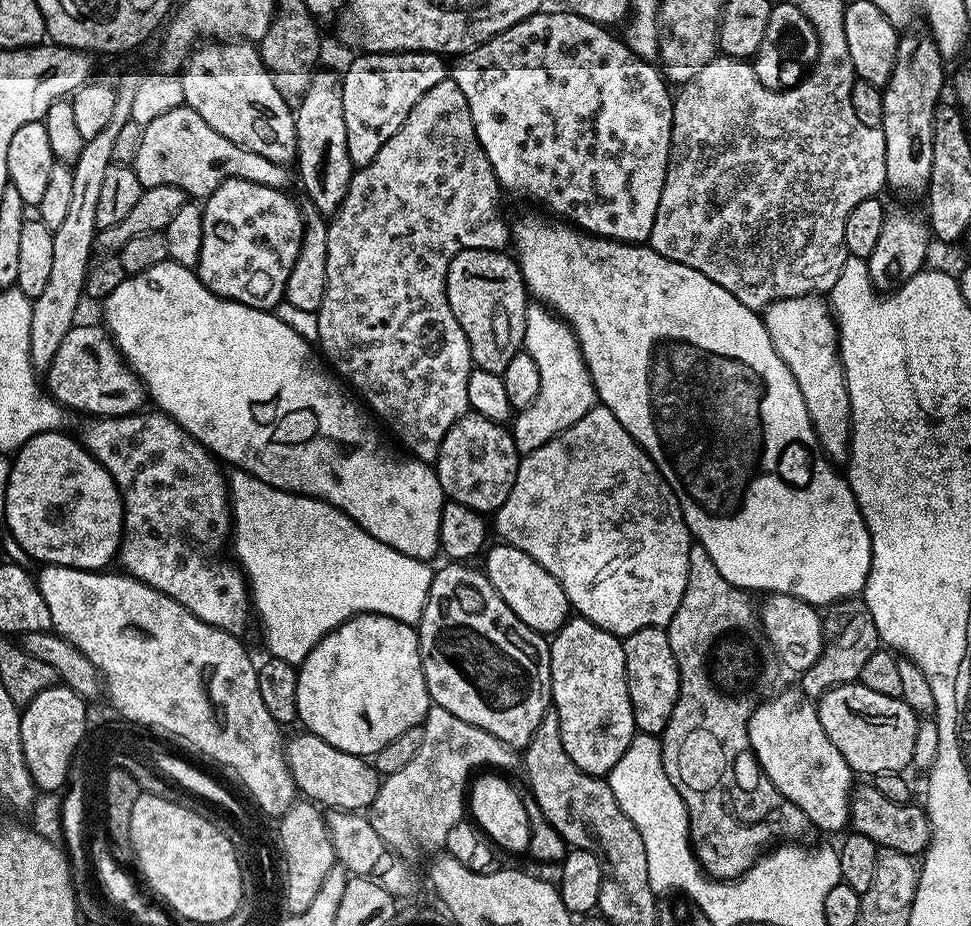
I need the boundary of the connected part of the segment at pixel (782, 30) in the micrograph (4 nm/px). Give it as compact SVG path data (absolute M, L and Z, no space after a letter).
M795 2L788 4L773 3L770 22L766 22L766 34L762 38L762 46L756 51L751 61L752 70L758 74L762 86L783 90L795 88L809 72L818 58L818 34L814 26L798 10Z

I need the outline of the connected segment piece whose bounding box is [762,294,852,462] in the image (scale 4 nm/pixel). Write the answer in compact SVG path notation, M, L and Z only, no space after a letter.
M819 295L799 296L775 300L763 309L762 319L770 334L770 342L774 342L774 350L778 350L778 358L790 366L790 374L794 374L794 382L798 382L798 390L802 390L802 398L806 402L806 410L810 414L810 422L820 439L820 447L825 456L833 462L844 462L848 459L848 443L852 440L852 415L850 414L850 394L846 390L844 367L840 361L840 345L836 339L836 322L834 313L827 303L824 304Z

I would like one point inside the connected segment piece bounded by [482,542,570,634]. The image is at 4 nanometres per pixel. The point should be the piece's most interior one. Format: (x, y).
(534, 594)

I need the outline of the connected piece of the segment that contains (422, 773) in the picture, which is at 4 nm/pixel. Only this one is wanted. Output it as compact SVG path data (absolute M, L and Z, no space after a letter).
M429 707L422 725L422 746L418 754L402 770L383 777L380 780L380 789L371 806L366 810L370 826L374 826L378 838L395 855L405 858L413 858L419 852L432 852L444 848L446 838L450 835L450 829L466 816L466 789L473 775L472 768L476 770L504 770L500 768L519 769L522 764L517 749L511 748L506 742L494 738L486 730L478 726L470 726L470 722L462 722L462 718L454 718L450 710Z

